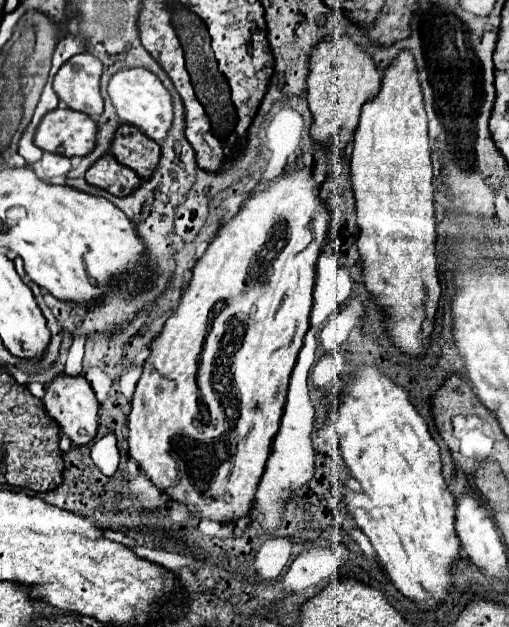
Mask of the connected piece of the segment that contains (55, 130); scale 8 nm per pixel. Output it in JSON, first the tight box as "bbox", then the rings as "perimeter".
{"bbox":[35,108,97,158],"perimeter":[[[57,108],[41,118],[35,130],[35,146],[69,158],[85,156],[95,146],[95,134],[97,124],[87,114]]]}

